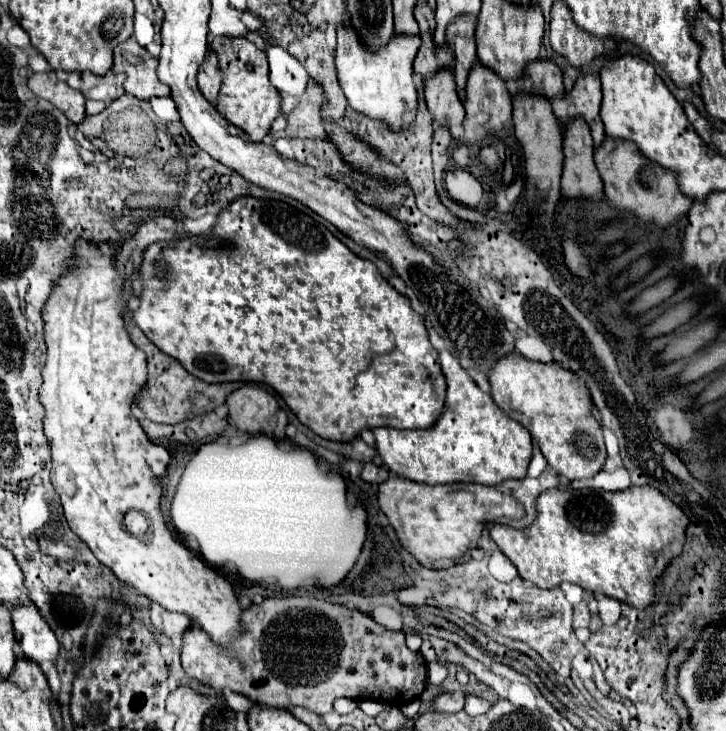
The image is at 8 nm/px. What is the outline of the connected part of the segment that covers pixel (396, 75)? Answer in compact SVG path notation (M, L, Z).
M337 28L335 64L339 72L339 84L353 110L387 122L393 130L405 130L417 114L417 88L413 82L413 60L421 46L419 36L393 36L389 46L381 52L369 52L361 48L357 32L353 28Z

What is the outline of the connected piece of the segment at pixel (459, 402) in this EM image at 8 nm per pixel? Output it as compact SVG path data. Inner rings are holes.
M439 352L441 368L447 378L447 400L441 418L427 430L393 430L375 428L377 452L391 472L423 484L447 482L479 482L485 486L499 486L513 478L523 480L531 460L531 434L513 418L509 418L483 392L471 376L447 352Z

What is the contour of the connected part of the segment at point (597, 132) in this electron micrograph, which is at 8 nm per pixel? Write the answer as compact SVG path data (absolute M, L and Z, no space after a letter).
M599 74L579 76L573 90L565 92L563 96L557 96L557 100L551 100L551 106L561 124L565 124L573 116L583 116L591 128L595 146L601 144L605 130L599 118L599 106L601 106Z

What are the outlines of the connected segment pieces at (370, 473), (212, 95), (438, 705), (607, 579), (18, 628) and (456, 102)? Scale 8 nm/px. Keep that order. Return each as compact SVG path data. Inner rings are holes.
M369 462L369 464L363 466L361 476L363 476L363 480L369 482L369 484L379 484L379 482L383 482L383 480L389 476L389 472L387 472L383 466L375 466L373 462Z
M209 50L209 54L205 56L205 60L197 72L197 86L209 102L217 100L217 94L221 88L221 70L219 70L217 56L213 50Z
M455 690L451 694L441 694L433 702L433 710L439 710L439 712L459 712L459 710L463 710L465 696L467 694L463 690Z
M631 486L631 488L623 490L623 492L603 492L603 496L601 496L599 490L591 490L591 488L587 488L587 490L559 490L559 488L553 488L553 490L545 490L537 498L537 518L535 518L535 522L529 528L525 528L525 530L509 530L505 526L499 526L497 530L491 530L491 538L495 540L499 550L515 564L515 568L519 570L519 576L523 580L533 582L539 588L553 588L553 586L561 586L563 582L571 582L571 584L581 586L583 590L589 590L589 592L595 592L595 594L605 594L605 596L611 596L615 600L623 602L623 604L629 604L629 606L633 606L637 610L645 610L655 600L655 582L663 576L667 566L677 556L681 556L683 544L685 544L685 528L687 526L689 526L689 518L685 516L685 512L681 508L677 508L671 498L663 496L661 492L657 492L657 488L651 488L651 486Z
M25 600L21 608L11 608L11 612L15 638L21 644L23 656L35 662L55 662L59 642L53 630L45 624L41 612L37 612L37 606L31 604L31 600Z
M441 68L441 72L425 80L425 102L433 120L443 126L461 124L465 118L465 108L457 96L453 72L449 68Z

